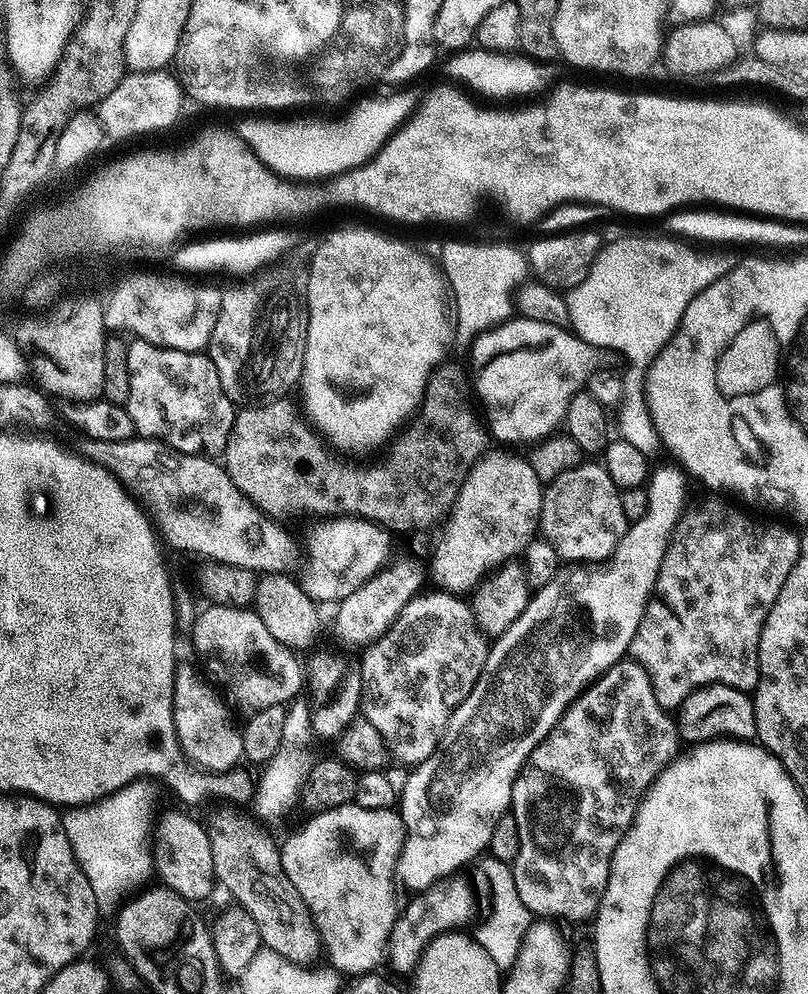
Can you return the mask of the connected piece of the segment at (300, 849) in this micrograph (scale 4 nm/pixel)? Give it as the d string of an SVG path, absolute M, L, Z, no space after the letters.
M353 802L309 815L307 819L285 844L279 845L286 878L294 882L294 890L298 890L302 902L306 902L310 910L320 935L323 955L328 955L327 963L341 974L349 972L352 978L375 973L379 969L376 967L385 963L388 939L402 911L402 900L396 897L396 867L400 862L405 834L399 811L392 808L366 810Z

